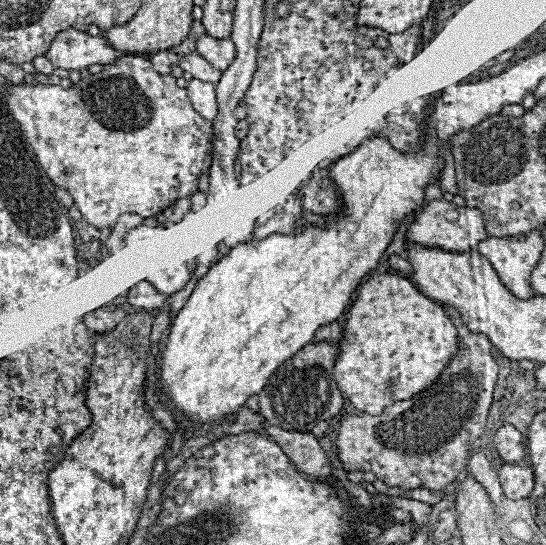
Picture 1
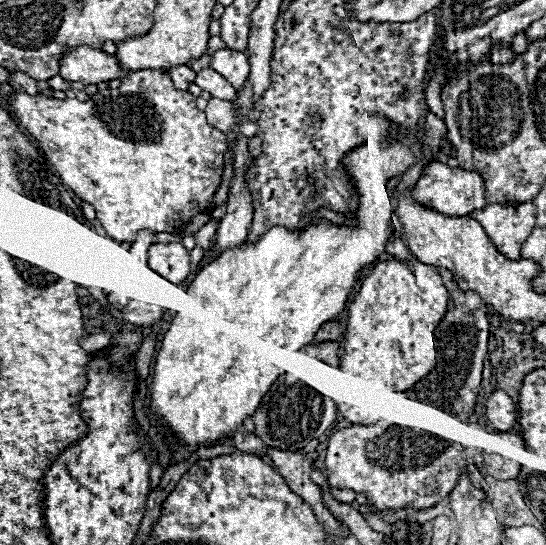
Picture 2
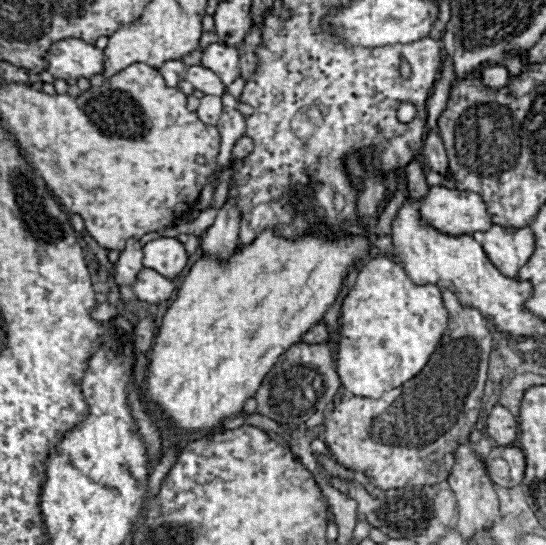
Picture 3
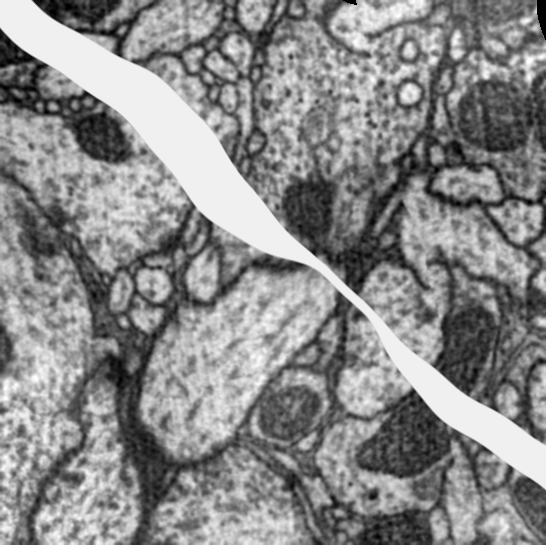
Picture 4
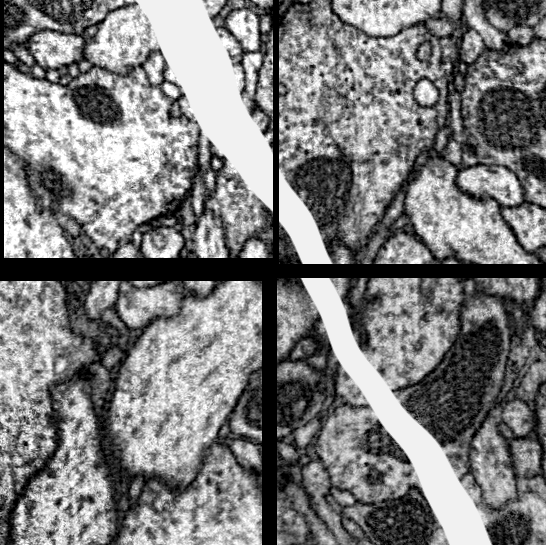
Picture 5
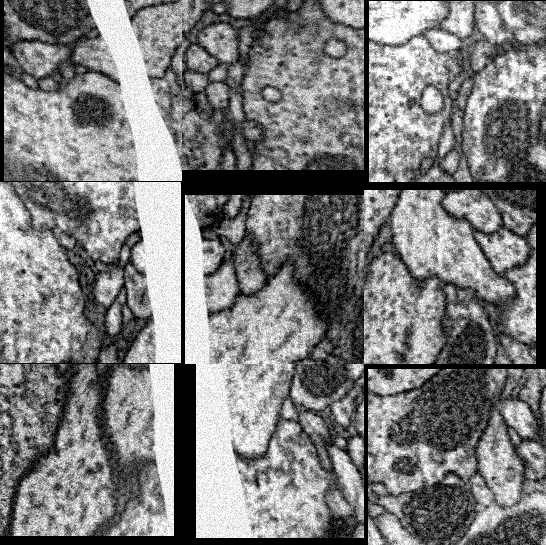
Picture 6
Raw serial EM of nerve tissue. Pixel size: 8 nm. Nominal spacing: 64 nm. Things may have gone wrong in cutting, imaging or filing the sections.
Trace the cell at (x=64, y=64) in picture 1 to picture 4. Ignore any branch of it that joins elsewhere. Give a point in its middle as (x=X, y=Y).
(x=58, y=82)

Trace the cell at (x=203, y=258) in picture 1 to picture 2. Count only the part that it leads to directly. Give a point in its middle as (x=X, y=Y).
(x=206, y=237)

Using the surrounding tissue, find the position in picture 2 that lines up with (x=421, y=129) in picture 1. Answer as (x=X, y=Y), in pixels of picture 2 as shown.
(x=415, y=93)

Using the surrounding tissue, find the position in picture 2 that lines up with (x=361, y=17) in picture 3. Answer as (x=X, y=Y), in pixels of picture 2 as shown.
(x=360, y=0)

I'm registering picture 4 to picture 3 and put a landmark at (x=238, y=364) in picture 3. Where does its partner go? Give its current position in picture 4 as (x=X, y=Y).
(x=227, y=391)

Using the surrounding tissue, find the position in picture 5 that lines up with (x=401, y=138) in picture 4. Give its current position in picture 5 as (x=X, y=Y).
(x=420, y=136)

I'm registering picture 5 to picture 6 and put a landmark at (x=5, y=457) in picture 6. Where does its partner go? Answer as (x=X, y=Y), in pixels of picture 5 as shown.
(x=2, y=480)

